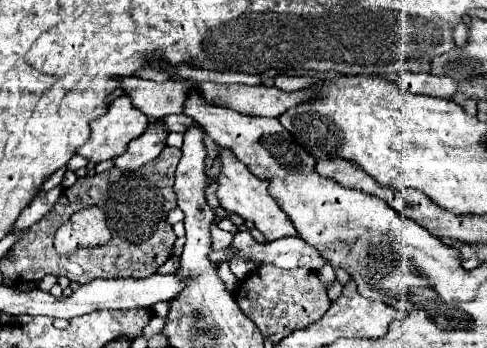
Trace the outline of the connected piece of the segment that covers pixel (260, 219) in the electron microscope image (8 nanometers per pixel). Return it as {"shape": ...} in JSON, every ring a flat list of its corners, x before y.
{"shape":[[222,150,220,158,222,158,222,172,218,176,218,184,220,184,218,186,218,200,220,200,220,204,228,212,242,216,246,222,252,222,256,226,256,230,260,230,260,234,264,236,266,242,278,240,282,236,296,236,298,230,294,228,292,220,288,218,288,214,278,206,278,202,270,194,270,182,252,174,248,170,248,166,242,164,230,150]]}

